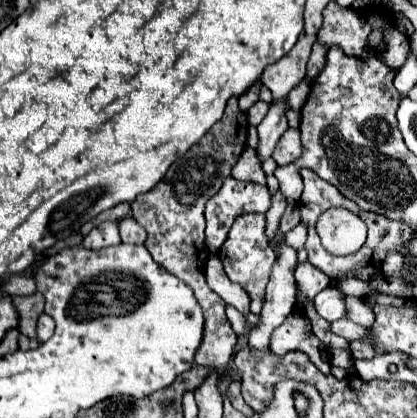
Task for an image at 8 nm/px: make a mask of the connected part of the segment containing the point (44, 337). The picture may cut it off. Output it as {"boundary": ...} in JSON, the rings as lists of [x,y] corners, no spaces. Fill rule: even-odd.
{"boundary":[[[43,314],[39,318],[39,324],[37,324],[37,334],[39,334],[39,342],[47,342],[51,336],[53,336],[53,330],[55,330],[55,322],[51,316]]]}

